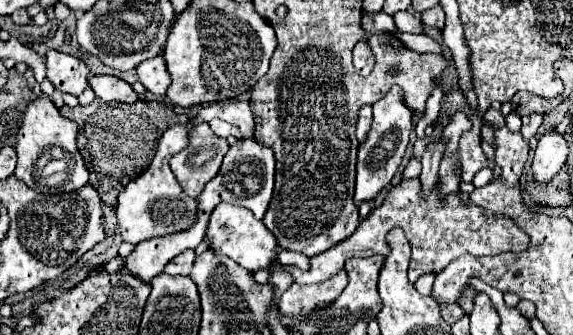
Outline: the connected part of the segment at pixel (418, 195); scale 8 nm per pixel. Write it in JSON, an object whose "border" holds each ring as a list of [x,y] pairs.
{"border":[[[420,178],[402,180],[394,186],[384,202],[360,222],[358,230],[352,238],[346,238],[338,246],[310,258],[310,270],[304,272],[294,266],[282,266],[288,270],[298,284],[314,284],[324,282],[338,274],[344,268],[344,262],[354,256],[376,256],[376,254],[390,254],[390,246],[386,242],[386,234],[394,228],[402,228],[410,246],[412,255],[408,271],[408,279],[414,283],[422,274],[440,274],[454,258],[462,254],[474,256],[492,256],[502,252],[524,252],[530,246],[530,236],[520,230],[512,218],[506,216],[488,216],[480,206],[474,202],[462,202],[460,194],[448,194],[444,200],[440,198],[438,184],[430,192],[428,198],[422,198]]]}

